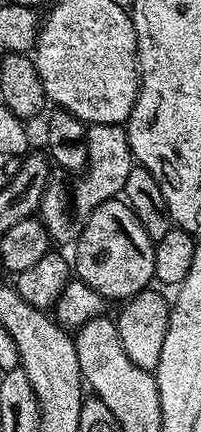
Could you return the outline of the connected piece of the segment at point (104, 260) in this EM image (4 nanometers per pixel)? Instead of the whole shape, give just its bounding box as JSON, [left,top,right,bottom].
[76,197,154,301]

